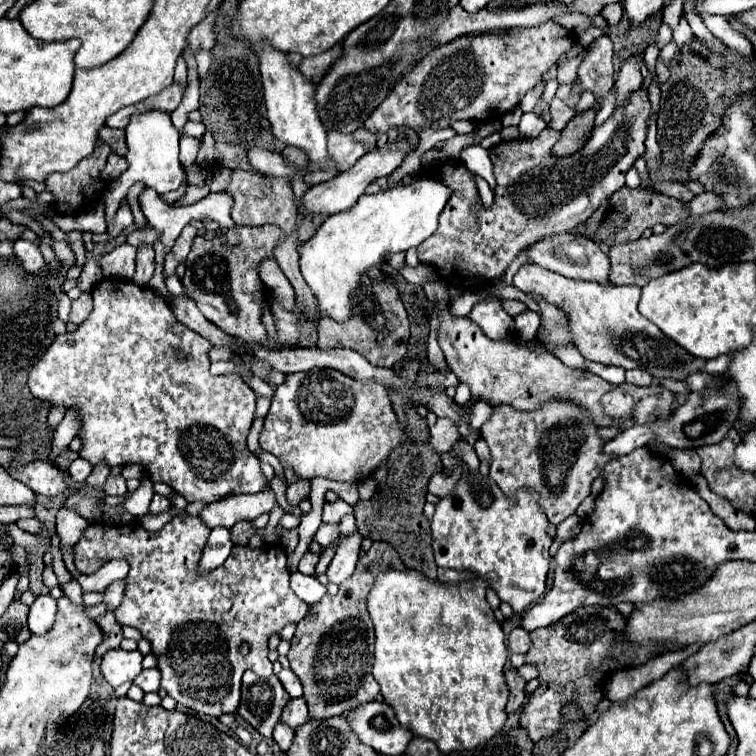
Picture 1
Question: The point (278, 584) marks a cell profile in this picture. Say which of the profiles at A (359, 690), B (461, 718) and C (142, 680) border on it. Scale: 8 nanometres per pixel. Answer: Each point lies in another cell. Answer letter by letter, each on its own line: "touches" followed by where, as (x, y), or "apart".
A: touches (305, 616)
B: apart
C: touches (160, 676)

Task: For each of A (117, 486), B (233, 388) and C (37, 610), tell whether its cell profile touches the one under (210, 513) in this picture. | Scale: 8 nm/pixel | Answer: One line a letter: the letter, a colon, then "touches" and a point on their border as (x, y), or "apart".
A: apart
B: touches (234, 494)
C: apart

